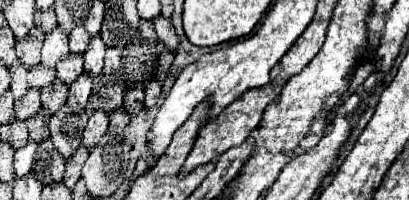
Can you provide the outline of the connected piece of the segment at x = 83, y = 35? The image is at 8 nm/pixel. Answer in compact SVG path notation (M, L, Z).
M76 25L70 33L70 53L74 55L84 53L88 47L88 41L90 41L90 35L86 33L86 29L82 25Z

